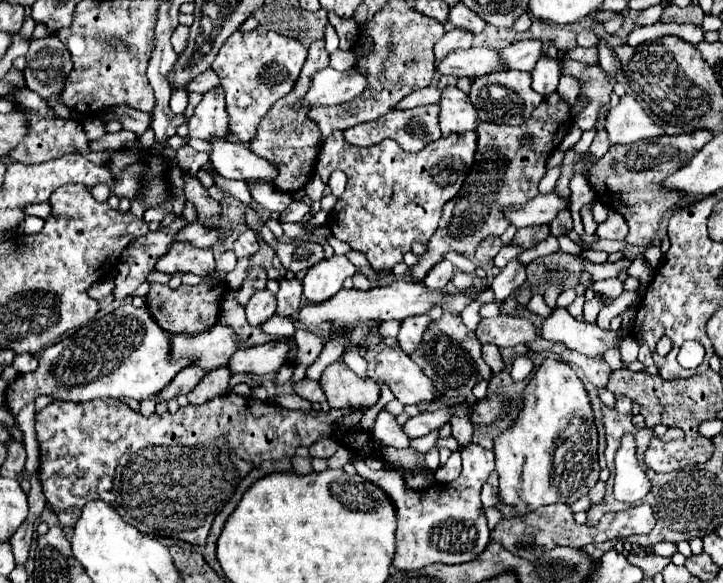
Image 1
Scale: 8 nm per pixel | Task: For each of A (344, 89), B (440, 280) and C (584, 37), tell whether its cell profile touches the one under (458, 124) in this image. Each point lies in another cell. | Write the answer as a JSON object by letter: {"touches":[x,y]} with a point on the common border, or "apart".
{"A":"apart","B":"apart","C":"apart"}

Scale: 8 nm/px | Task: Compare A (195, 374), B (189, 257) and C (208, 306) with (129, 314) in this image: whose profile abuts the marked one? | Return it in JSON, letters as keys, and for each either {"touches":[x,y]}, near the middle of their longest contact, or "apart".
{"A":{"touches":[170,380]},"B":"apart","C":{"touches":[156,321]}}

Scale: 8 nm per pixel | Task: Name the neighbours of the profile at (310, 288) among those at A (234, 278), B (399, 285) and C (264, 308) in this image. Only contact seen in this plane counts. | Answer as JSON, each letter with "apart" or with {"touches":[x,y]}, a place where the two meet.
{"A":"apart","B":{"touches":[324,301]},"C":"apart"}

